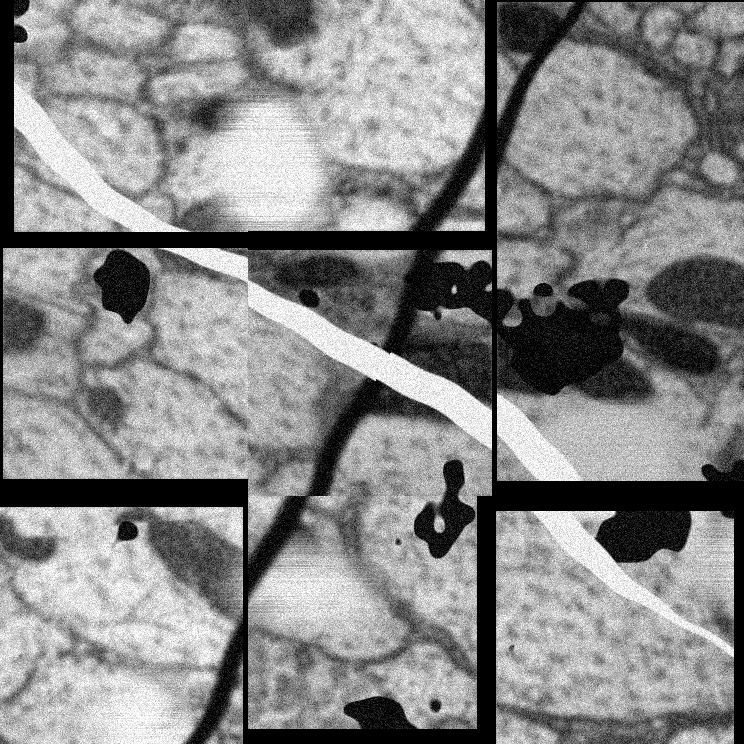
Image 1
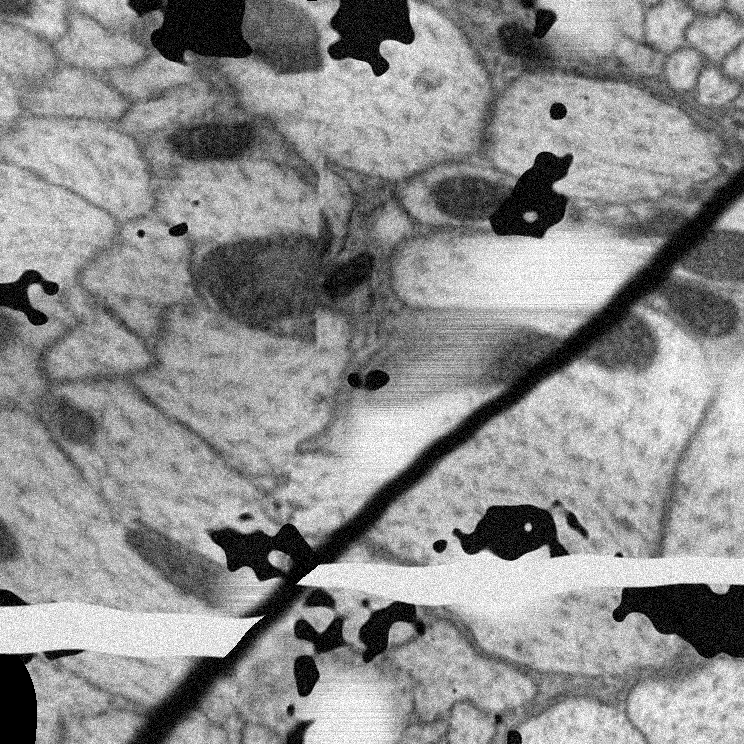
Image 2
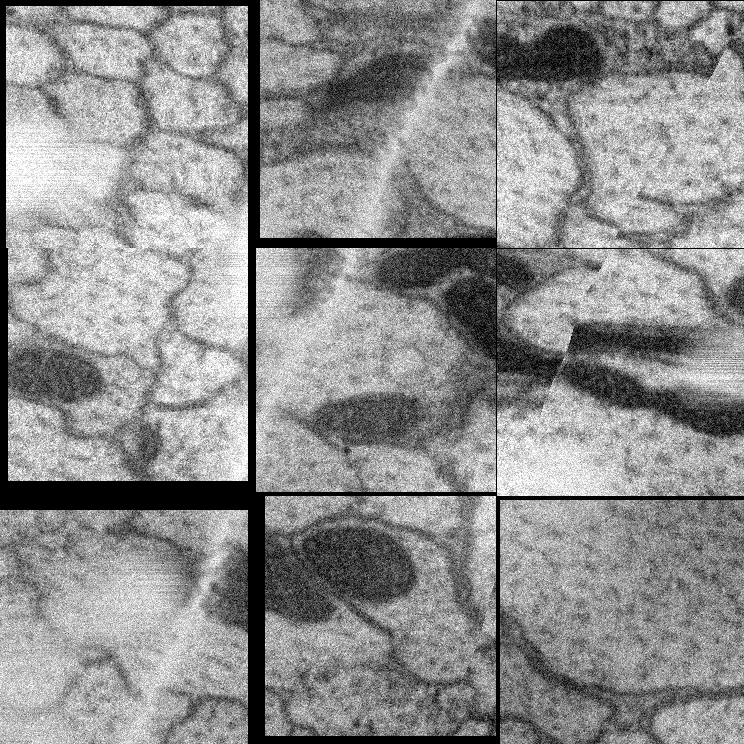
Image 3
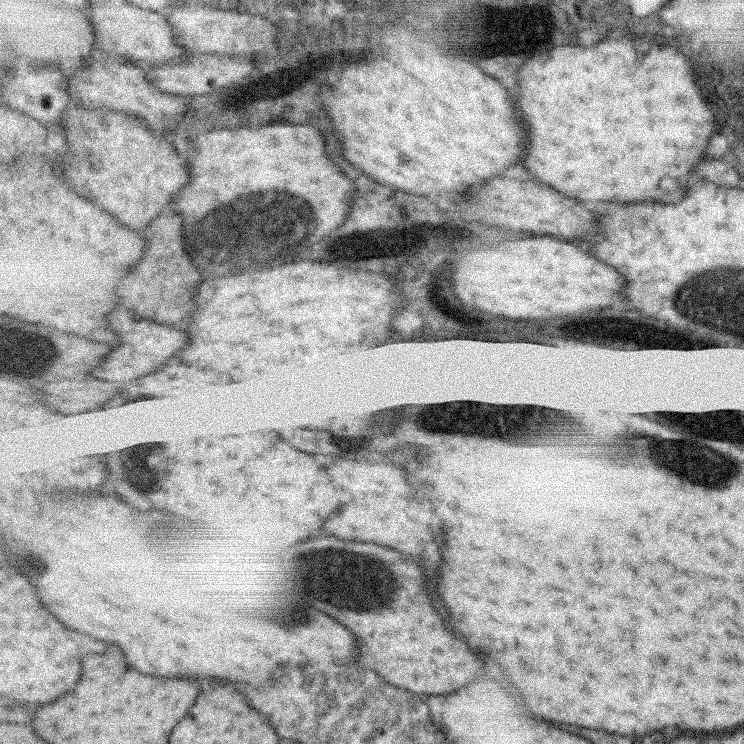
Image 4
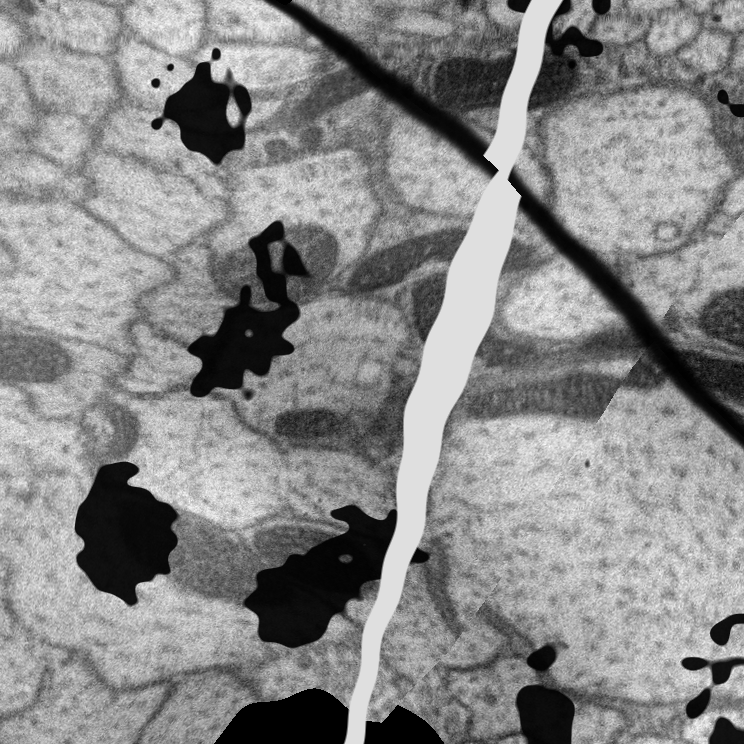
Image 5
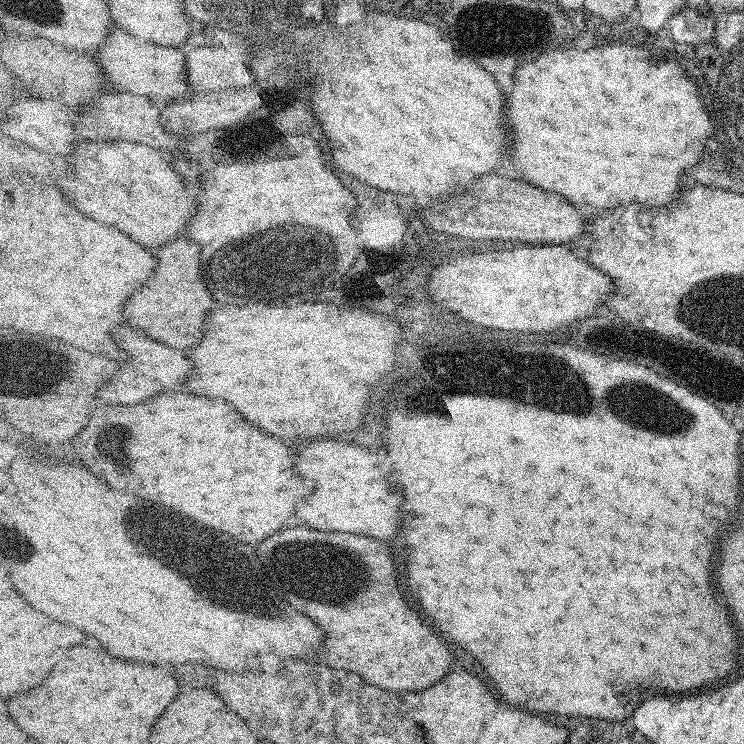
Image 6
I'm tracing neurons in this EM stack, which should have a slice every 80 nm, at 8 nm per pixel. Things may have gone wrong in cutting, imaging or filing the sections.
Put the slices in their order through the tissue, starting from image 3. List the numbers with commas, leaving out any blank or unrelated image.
3, 5, 4, 6, 1, 2

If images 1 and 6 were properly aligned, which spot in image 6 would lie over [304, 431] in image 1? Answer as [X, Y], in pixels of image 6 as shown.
[325, 414]

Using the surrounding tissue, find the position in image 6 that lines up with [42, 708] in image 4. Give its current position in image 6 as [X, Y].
[29, 694]

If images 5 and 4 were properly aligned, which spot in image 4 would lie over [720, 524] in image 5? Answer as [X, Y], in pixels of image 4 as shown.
[689, 587]

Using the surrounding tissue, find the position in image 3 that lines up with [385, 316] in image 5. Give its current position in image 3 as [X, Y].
[415, 316]

